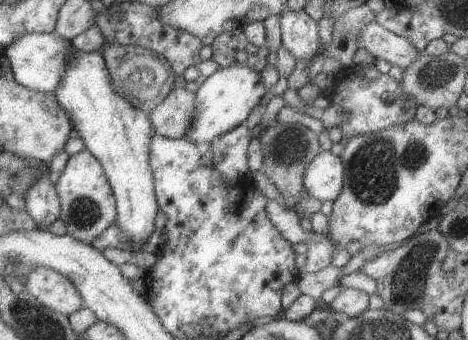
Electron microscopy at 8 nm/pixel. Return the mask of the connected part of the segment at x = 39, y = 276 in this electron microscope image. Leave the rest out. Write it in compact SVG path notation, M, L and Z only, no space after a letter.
M30 267L22 283L25 291L41 305L61 315L69 316L84 307L74 285L48 267Z

